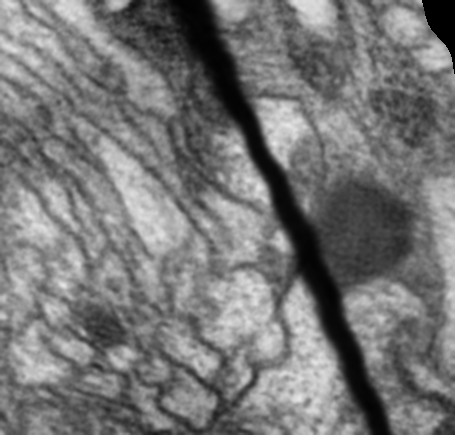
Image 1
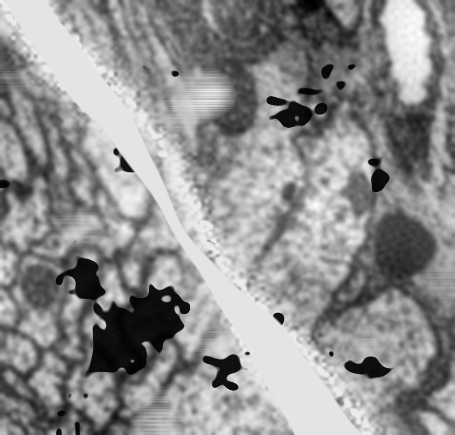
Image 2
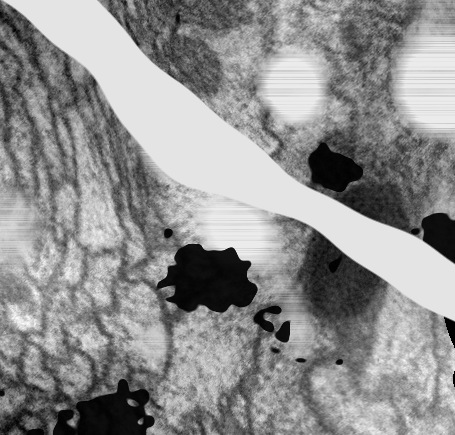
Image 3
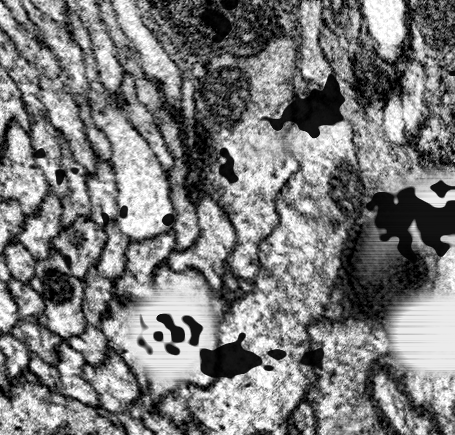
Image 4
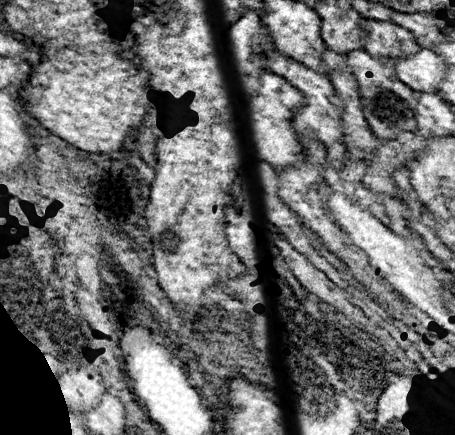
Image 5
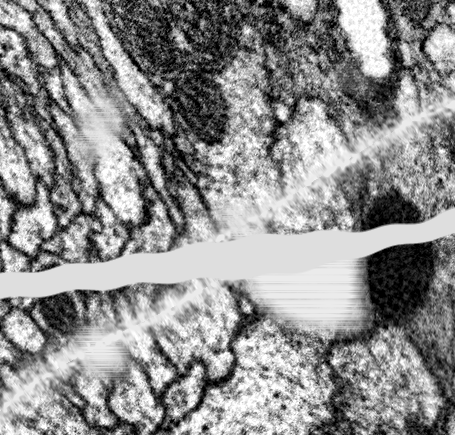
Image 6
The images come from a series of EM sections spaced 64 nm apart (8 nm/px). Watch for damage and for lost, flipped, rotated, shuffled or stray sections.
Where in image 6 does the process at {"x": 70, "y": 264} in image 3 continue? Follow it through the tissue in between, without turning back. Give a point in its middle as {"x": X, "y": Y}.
{"x": 110, "y": 242}

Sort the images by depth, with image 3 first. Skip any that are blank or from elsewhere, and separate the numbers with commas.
3, 4, 1, 6, 2, 5

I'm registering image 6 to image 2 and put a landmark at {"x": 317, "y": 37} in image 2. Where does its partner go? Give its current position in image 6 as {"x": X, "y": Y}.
{"x": 279, "y": 42}

